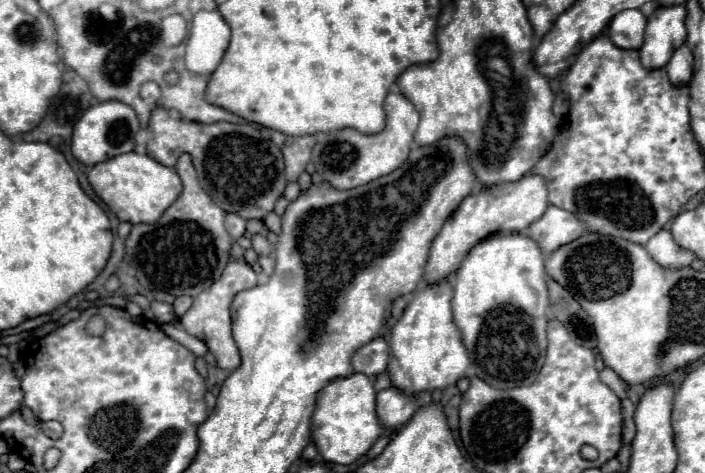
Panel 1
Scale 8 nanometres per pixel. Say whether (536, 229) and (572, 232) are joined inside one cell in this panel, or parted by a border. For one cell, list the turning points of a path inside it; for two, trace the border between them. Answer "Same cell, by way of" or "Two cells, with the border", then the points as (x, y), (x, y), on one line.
Same cell, by way of (555, 227)

